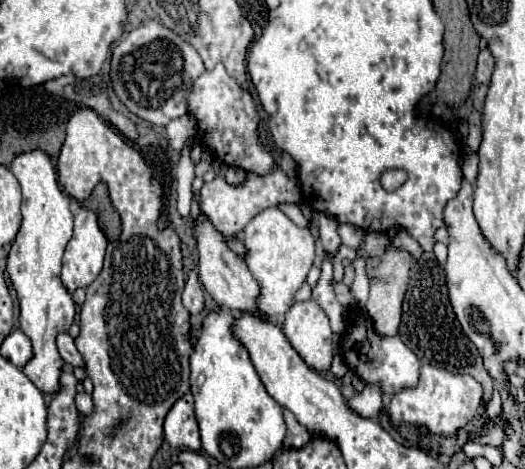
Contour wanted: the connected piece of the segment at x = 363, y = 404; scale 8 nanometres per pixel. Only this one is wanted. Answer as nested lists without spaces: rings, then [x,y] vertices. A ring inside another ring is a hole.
[[[367,384],[363,388],[363,392],[359,392],[357,396],[353,396],[351,400],[347,400],[347,406],[363,416],[363,418],[375,418],[379,414],[379,410],[383,408],[381,404],[381,390],[379,386],[373,386],[373,384]]]

